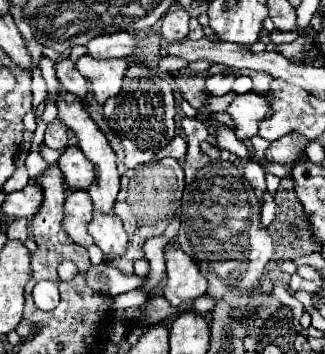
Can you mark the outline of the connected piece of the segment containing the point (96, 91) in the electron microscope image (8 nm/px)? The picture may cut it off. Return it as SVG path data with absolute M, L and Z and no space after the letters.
M86 54L76 62L76 68L92 86L94 100L98 104L104 104L108 98L120 92L128 62L126 60L96 60L90 54Z

